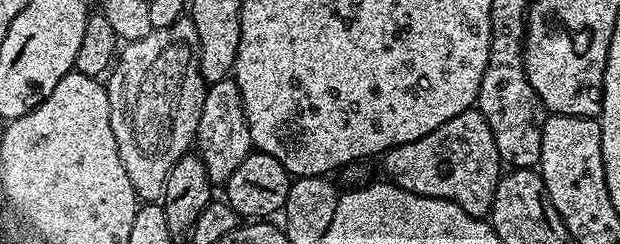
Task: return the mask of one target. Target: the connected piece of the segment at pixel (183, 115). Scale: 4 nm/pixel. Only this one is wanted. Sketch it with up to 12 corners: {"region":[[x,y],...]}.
{"region":[[190,18],[124,43],[105,87],[143,202],[192,151],[207,85]]}

